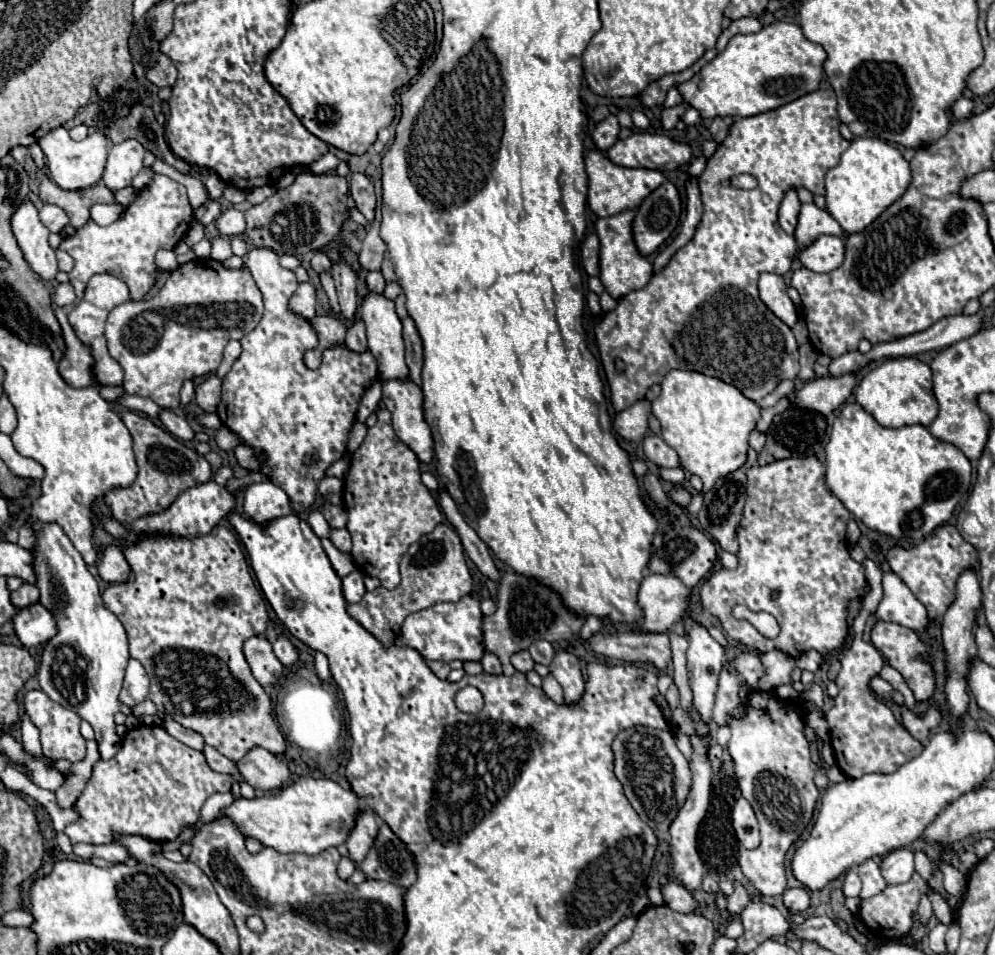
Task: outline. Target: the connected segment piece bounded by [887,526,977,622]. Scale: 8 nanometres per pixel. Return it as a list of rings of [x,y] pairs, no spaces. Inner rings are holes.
[[[941,526],[933,532],[933,536],[927,536],[921,544],[909,550],[891,548],[887,552],[887,562],[891,570],[909,586],[909,590],[923,602],[933,622],[941,620],[945,610],[951,606],[957,574],[961,574],[961,570],[967,570],[969,566],[977,566],[977,550],[973,550],[973,546],[967,540],[963,540],[957,528]]]

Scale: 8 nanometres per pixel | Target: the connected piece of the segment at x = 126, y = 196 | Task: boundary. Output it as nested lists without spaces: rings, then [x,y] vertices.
[[[131,186],[115,192],[115,202],[121,204],[121,206],[129,206],[133,200],[135,200],[135,190]]]

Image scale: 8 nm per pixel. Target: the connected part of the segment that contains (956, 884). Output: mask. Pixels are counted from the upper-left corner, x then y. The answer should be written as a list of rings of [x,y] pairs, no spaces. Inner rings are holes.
[[[941,862],[941,872],[943,872],[943,884],[944,889],[948,895],[958,895],[965,883],[966,876],[965,874],[961,874],[955,866],[951,866],[951,864],[947,864],[947,862]]]

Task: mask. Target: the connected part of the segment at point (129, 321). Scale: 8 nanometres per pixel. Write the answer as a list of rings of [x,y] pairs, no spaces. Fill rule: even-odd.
[[[195,258],[175,268],[153,298],[115,306],[107,318],[105,336],[111,356],[125,372],[123,390],[175,410],[183,382],[215,372],[227,340],[251,332],[261,314],[261,292],[247,268],[229,270],[217,260]]]

